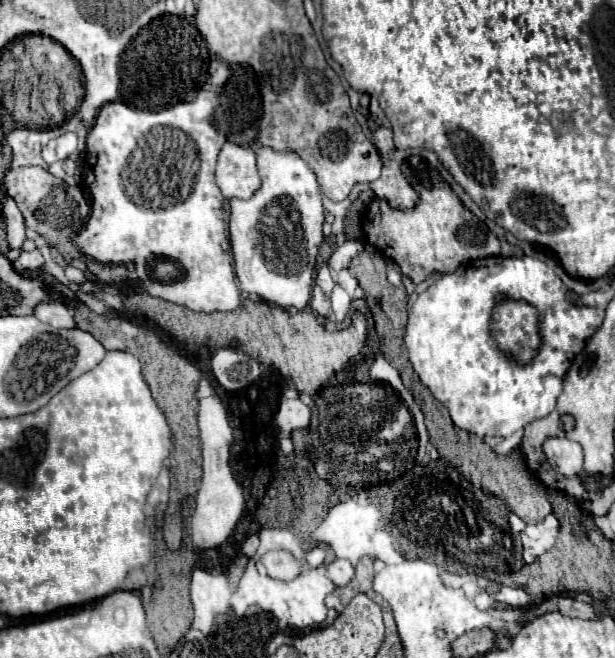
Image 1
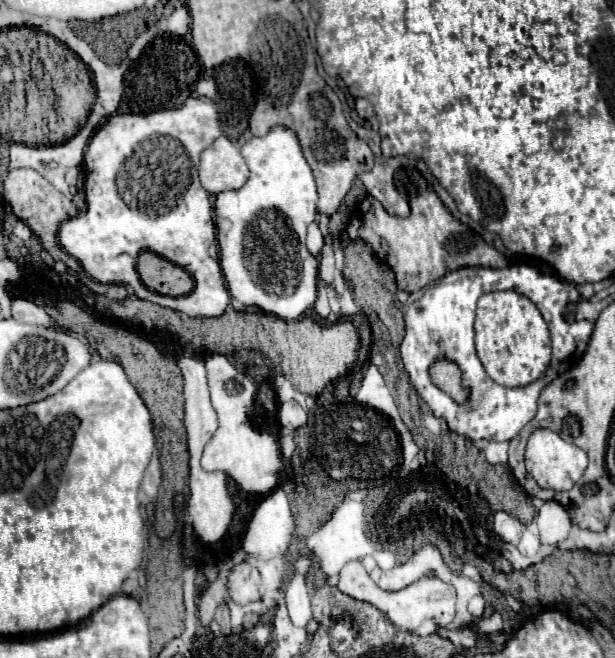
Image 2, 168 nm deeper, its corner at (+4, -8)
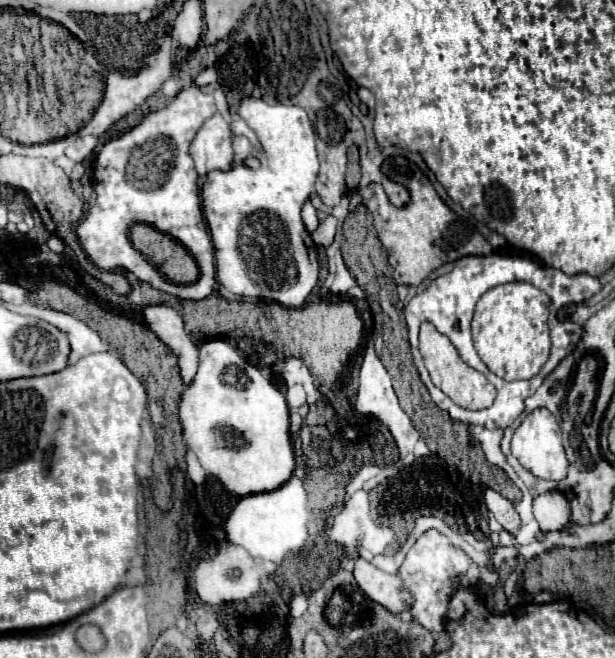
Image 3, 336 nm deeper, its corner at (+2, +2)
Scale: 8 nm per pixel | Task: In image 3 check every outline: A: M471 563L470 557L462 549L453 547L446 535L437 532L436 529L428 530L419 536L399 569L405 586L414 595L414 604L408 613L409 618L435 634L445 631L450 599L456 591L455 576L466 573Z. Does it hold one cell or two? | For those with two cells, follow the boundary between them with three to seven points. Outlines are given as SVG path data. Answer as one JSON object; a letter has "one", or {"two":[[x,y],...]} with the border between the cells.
{"A":"one"}

